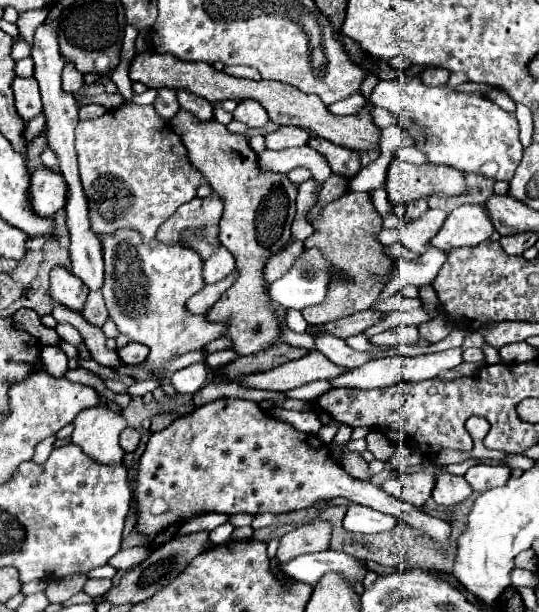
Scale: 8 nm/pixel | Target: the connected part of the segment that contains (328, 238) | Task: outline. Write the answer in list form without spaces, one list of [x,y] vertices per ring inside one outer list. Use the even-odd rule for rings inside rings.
[[[347,190],[337,200],[321,208],[319,216],[311,224],[313,234],[305,240],[305,248],[319,248],[319,252],[327,256],[327,262],[331,264],[331,284],[327,288],[323,304],[301,310],[303,318],[309,324],[325,324],[367,310],[379,298],[385,286],[383,280],[373,282],[371,276],[387,276],[387,268],[391,268],[393,264],[393,258],[385,254],[383,244],[377,240],[377,234],[381,232],[381,216],[377,214],[369,194]]]

